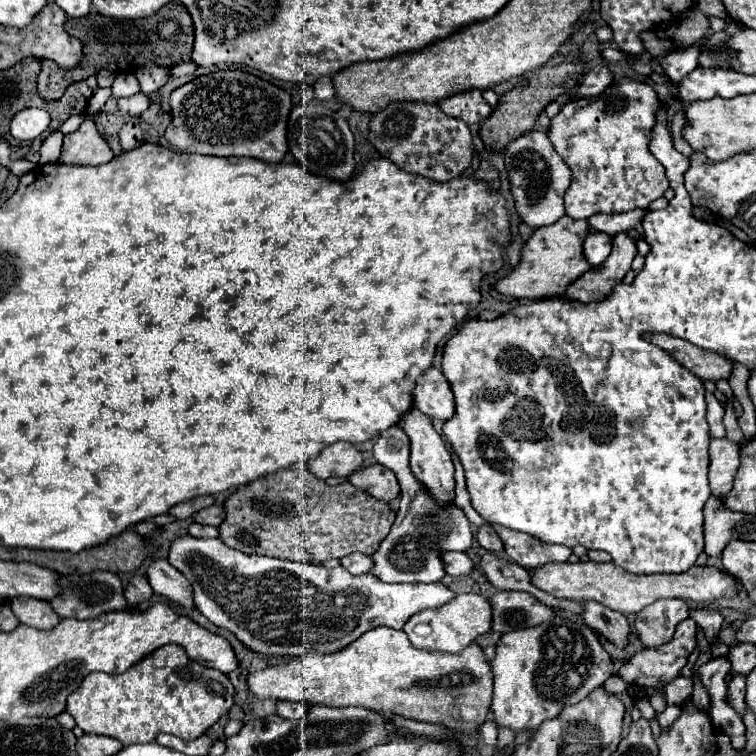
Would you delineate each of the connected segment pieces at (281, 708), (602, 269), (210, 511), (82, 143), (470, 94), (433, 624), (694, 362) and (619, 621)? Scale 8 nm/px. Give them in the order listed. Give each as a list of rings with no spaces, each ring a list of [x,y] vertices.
[[[290,700],[276,702],[276,712],[282,714],[282,718],[296,720],[296,718],[300,718],[300,716],[306,714],[306,704],[302,704],[302,702],[290,702]]]
[[[624,232],[616,234],[612,240],[610,256],[594,270],[584,272],[576,282],[566,290],[568,300],[598,302],[610,294],[610,290],[622,282],[624,274],[630,270],[630,264],[636,256],[636,242]]]
[[[210,506],[210,508],[204,508],[202,512],[196,512],[194,514],[194,522],[198,524],[210,524],[210,526],[220,526],[226,518],[226,512],[224,512],[224,506]]]
[[[86,116],[76,132],[64,136],[64,146],[58,162],[74,166],[100,166],[110,158],[114,158],[114,152],[98,134],[94,120]]]
[[[466,90],[462,94],[454,94],[446,100],[440,100],[438,106],[442,108],[444,114],[448,114],[452,118],[460,118],[468,126],[482,122],[492,112],[488,102],[482,98],[480,90]]]
[[[458,594],[454,600],[436,610],[426,610],[410,616],[404,624],[408,640],[420,650],[438,650],[438,652],[462,652],[478,636],[488,634],[492,628],[492,608],[486,596],[482,594]]]
[[[646,334],[646,340],[670,352],[670,356],[674,356],[684,368],[688,368],[700,380],[718,382],[718,380],[728,380],[732,374],[734,364],[728,358],[704,350],[700,346],[694,346],[688,340],[676,338],[672,334]]]
[[[594,600],[582,602],[582,608],[584,608],[582,618],[592,630],[602,632],[618,648],[624,648],[628,644],[630,626],[628,626],[628,620],[624,614],[620,614],[612,608],[606,608]]]

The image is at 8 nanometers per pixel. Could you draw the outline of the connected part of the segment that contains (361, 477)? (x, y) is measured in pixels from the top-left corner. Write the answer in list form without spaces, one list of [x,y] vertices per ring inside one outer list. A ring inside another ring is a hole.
[[[372,464],[368,468],[362,468],[362,470],[354,472],[348,480],[356,488],[368,492],[370,496],[374,496],[382,502],[390,502],[400,494],[400,484],[398,484],[394,472],[384,468],[382,464]]]

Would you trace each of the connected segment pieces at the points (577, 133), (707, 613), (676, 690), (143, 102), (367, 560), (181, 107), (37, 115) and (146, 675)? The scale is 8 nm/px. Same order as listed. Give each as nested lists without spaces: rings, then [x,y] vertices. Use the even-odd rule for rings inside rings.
[[[620,80],[598,96],[564,104],[550,120],[548,140],[572,170],[572,182],[564,194],[568,216],[590,218],[600,212],[630,212],[648,208],[652,200],[664,196],[670,182],[664,166],[648,150],[658,104],[660,100],[648,84]]]
[[[696,608],[696,610],[690,610],[690,618],[704,630],[706,638],[710,642],[716,640],[718,632],[720,632],[720,626],[724,622],[724,616],[716,610],[708,610],[708,608]]]
[[[676,678],[674,682],[670,682],[666,686],[666,700],[668,704],[682,704],[682,700],[686,700],[686,696],[690,696],[692,692],[692,678]]]
[[[138,92],[134,96],[128,96],[128,98],[118,98],[120,112],[124,112],[128,116],[140,116],[148,106],[150,106],[150,100],[142,92]]]
[[[350,554],[350,556],[344,556],[340,558],[340,564],[350,572],[350,574],[364,574],[370,570],[370,564],[372,564],[372,558],[366,556],[366,554]]]
[[[220,70],[198,76],[170,94],[172,124],[166,128],[166,140],[180,152],[208,156],[248,156],[278,164],[286,150],[286,122],[290,114],[290,96],[248,72]],[[210,140],[220,140],[212,144]]]
[[[26,108],[18,112],[12,122],[10,130],[40,130],[40,134],[48,128],[50,124],[50,114],[40,108]]]
[[[168,644],[148,654],[144,660],[128,668],[124,674],[106,674],[106,672],[88,674],[78,686],[78,690],[68,696],[66,712],[74,716],[76,726],[80,726],[84,732],[110,736],[120,740],[124,746],[130,746],[152,742],[154,736],[160,732],[174,734],[182,740],[194,740],[206,734],[206,730],[212,724],[216,724],[232,708],[232,704],[234,704],[234,686],[226,674],[190,660],[182,646]]]

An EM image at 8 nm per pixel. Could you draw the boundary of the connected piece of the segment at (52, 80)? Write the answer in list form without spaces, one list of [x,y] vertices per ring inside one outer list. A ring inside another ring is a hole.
[[[168,4],[164,8],[160,8],[156,14],[148,16],[148,18],[140,18],[140,20],[116,20],[116,18],[106,18],[98,12],[90,12],[86,18],[70,18],[66,22],[66,30],[76,36],[78,40],[82,40],[84,46],[84,58],[82,64],[78,68],[72,70],[62,70],[58,68],[54,61],[41,59],[42,70],[40,78],[38,78],[38,92],[44,94],[44,98],[48,100],[56,100],[62,96],[62,92],[72,84],[72,82],[80,82],[86,80],[92,74],[98,74],[102,68],[112,70],[116,74],[122,72],[136,72],[138,68],[142,68],[144,64],[152,62],[164,68],[172,68],[178,62],[190,60],[190,48],[194,42],[194,24],[186,12],[186,8],[182,8],[180,4]],[[170,14],[184,14],[186,22],[184,22],[184,32],[178,32],[172,38],[160,38],[158,36],[158,24],[170,20]]]

